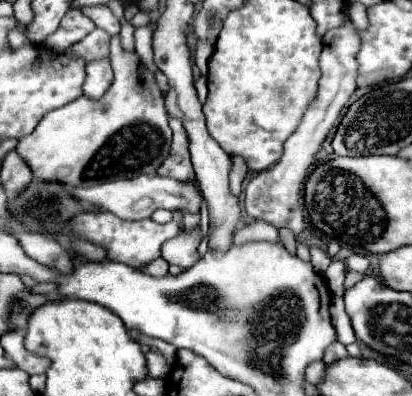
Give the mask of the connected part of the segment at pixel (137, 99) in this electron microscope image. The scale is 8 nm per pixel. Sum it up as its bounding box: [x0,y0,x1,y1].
[16,36,172,186]

